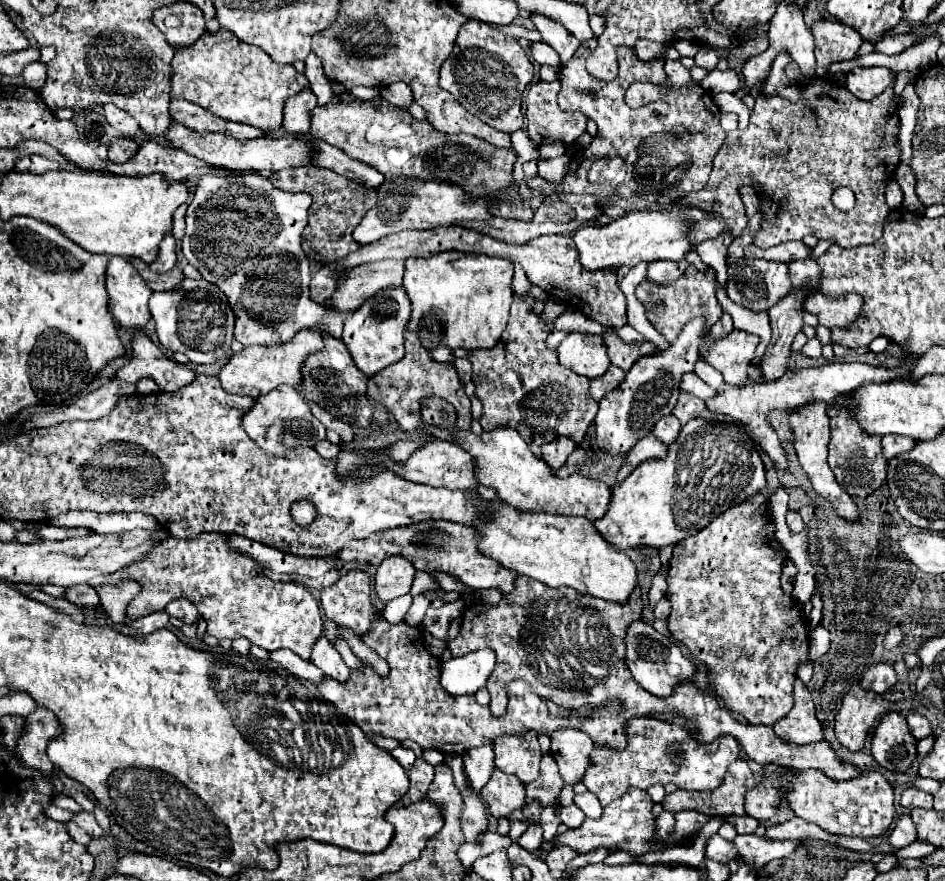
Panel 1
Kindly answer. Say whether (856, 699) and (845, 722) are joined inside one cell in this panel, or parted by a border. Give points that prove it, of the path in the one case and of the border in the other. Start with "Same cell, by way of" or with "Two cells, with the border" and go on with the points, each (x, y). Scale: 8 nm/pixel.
Same cell, by way of (846, 711)

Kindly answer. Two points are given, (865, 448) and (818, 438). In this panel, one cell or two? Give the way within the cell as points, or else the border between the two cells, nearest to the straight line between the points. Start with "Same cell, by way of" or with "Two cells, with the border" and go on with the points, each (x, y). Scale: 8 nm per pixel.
Two cells, with the border (828, 405), (827, 414), (830, 418), (831, 437), (828, 443), (827, 460), (836, 476), (838, 485), (854, 498)

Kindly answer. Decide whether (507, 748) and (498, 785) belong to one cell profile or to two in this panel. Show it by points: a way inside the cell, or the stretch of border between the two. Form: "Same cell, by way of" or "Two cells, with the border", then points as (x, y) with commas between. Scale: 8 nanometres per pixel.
Two cells, with the border (495, 767), (498, 767), (498, 769), (504, 771), (504, 773), (511, 773), (512, 775), (516, 775), (516, 777), (518, 779), (521, 779), (525, 784)

